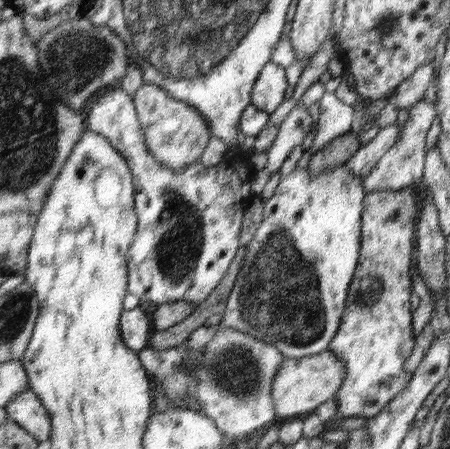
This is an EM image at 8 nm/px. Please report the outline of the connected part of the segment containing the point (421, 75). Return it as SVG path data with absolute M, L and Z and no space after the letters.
M427 62L413 72L413 75L403 80L388 98L388 103L393 104L399 110L410 110L418 102L421 102L425 97L427 87L432 85L434 81L433 64Z

